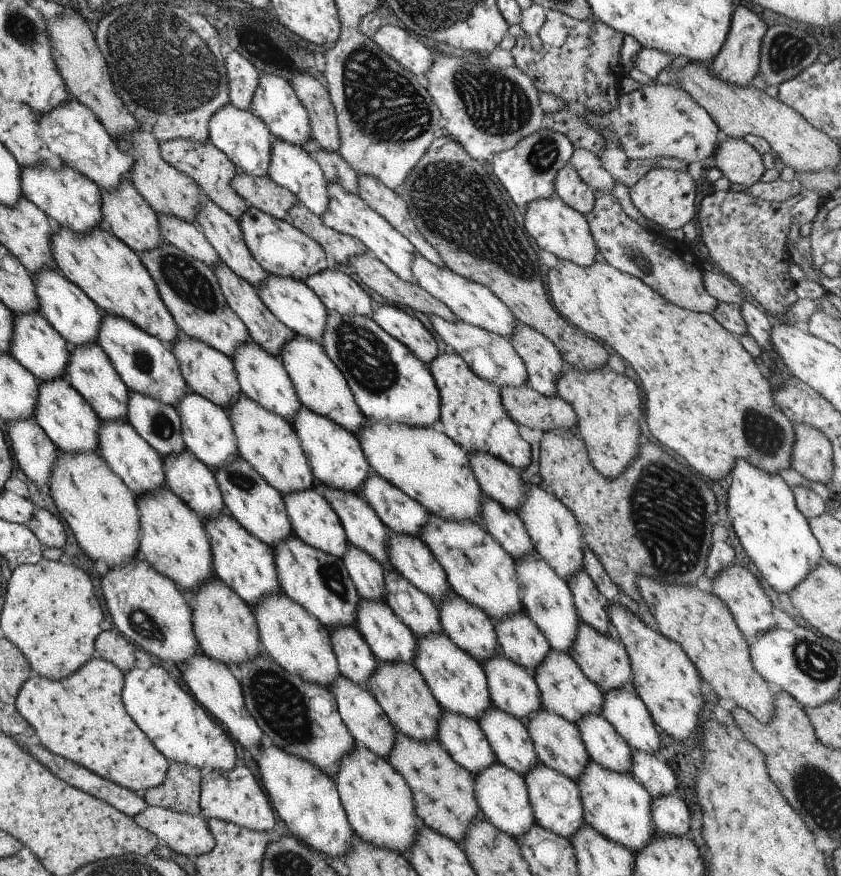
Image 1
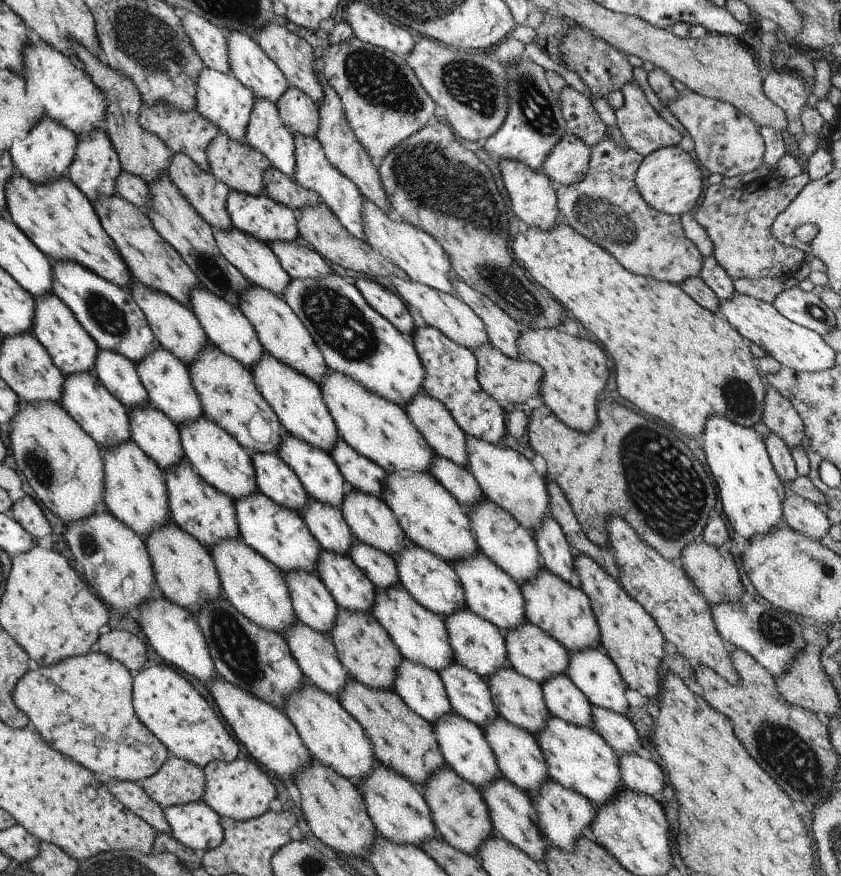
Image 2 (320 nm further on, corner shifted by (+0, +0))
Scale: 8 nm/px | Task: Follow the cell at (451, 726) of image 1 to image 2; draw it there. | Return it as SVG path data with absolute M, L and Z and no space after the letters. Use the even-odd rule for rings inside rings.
M402 658L397 665L392 688L413 712L425 719L431 726L438 721L439 717L453 713L438 673L426 666Z

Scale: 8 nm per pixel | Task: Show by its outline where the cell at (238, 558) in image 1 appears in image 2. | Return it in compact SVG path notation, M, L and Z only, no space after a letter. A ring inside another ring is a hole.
M184 459L162 473L168 494L167 506L171 522L195 537L205 548L211 548L217 541L238 537L234 502L226 494L198 477Z

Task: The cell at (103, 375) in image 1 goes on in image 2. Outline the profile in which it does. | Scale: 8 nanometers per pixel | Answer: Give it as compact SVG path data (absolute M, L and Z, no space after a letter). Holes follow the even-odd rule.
M51 293L44 294L42 297L35 297L33 300L34 311L30 332L46 350L57 370L60 370L62 375L85 371L92 372L98 347L94 340L83 330L83 327L75 320L67 305L61 302L58 296Z

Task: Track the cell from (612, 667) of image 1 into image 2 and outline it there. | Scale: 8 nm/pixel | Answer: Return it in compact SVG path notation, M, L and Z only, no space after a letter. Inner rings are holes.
M545 566L536 572L532 581L518 586L524 602L526 620L557 640L567 652L599 646L600 636L594 614L588 598L579 587L568 585Z

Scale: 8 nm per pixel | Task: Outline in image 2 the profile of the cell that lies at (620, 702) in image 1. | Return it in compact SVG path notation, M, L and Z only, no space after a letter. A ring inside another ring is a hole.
M589 647L568 652L566 675L569 680L584 694L591 705L605 710L612 710L619 714L626 714L629 706L625 700L627 686L619 671L607 653L600 647Z

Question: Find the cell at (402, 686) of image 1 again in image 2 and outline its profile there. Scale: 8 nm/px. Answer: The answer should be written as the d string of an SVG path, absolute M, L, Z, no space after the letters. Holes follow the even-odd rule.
M341 607L336 609L336 621L333 623L329 637L334 644L337 660L357 682L374 689L393 690L393 677L402 659L393 641L371 613L355 612Z

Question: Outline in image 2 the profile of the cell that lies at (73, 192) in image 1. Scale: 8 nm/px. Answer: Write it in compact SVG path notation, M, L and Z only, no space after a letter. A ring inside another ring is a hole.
M43 116L22 139L15 139L7 151L17 173L28 181L45 184L57 177L66 176L68 166L75 154L75 145L76 138L70 130L51 117Z

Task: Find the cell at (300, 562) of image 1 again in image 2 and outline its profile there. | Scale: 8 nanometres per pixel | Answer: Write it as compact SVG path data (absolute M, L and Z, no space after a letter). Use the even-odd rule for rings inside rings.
M259 491L233 502L238 537L250 549L274 564L283 574L298 570L315 572L320 544L311 536L297 512L278 505Z

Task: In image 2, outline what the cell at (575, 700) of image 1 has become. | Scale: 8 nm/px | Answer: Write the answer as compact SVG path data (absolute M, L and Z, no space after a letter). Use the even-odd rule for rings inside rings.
M523 621L515 628L503 631L504 647L507 664L519 674L542 684L545 679L555 675L565 675L568 661L568 652L557 640L545 634L538 626L529 621Z

